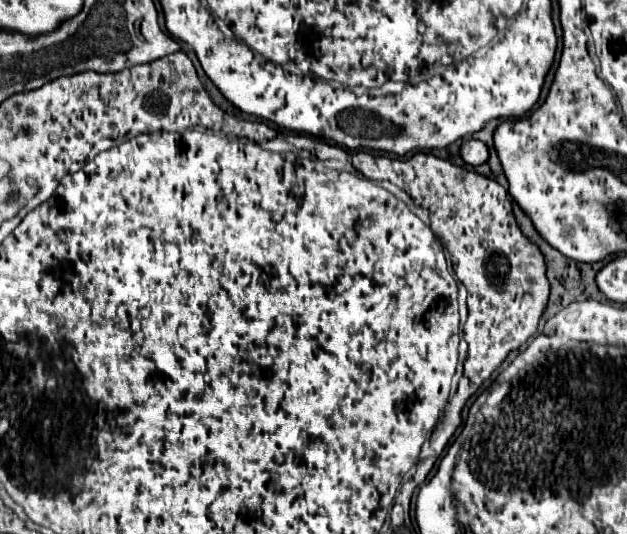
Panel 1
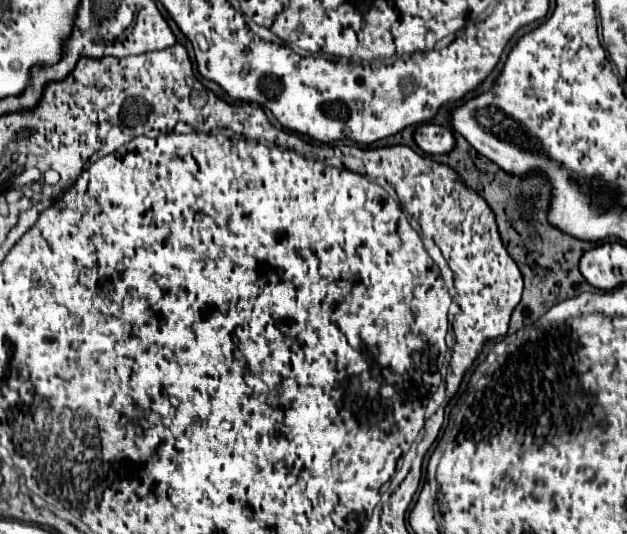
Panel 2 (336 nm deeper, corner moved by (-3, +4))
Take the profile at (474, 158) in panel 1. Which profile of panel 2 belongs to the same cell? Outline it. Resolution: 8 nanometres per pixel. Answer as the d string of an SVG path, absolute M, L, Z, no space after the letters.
M422 124L414 130L414 142L426 154L444 154L452 150L454 136L448 128L436 124Z

